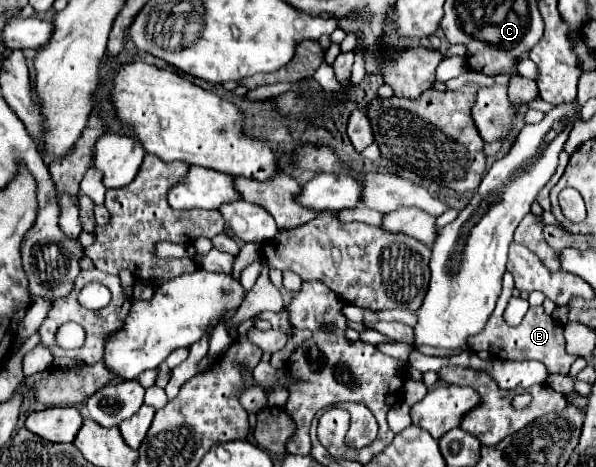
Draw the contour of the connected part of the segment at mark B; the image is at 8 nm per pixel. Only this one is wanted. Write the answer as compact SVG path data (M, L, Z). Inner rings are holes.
M506 271L506 273L504 273L504 287L502 287L502 293L500 293L500 297L498 297L496 309L494 309L494 313L490 315L490 319L488 319L484 331L480 331L476 337L468 337L468 347L470 347L472 351L488 351L488 353L492 353L494 357L510 359L510 361L536 359L536 361L544 363L550 373L564 373L564 375L566 375L576 357L572 357L572 355L566 353L566 349L564 349L564 345L566 345L566 341L564 341L564 329L562 329L562 325L560 325L558 321L554 321L550 315L546 315L542 305L530 307L521 325L518 327L508 327L508 325L504 323L502 313L504 313L512 297L512 289L514 289L514 279L512 279L512 275Z

